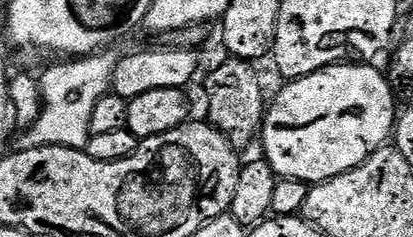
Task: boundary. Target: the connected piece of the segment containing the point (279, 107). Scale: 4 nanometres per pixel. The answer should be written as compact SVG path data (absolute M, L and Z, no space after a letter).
M354 61L340 63L332 67L326 67L323 71L317 71L311 75L306 75L302 79L287 82L285 86L286 88L284 88L275 99L273 96L266 117L262 121L262 129L260 132L260 144L262 143L263 149L266 150L266 152L264 152L264 158L279 179L295 179L307 185L328 181L332 177L336 177L340 173L344 173L348 169L360 165L372 152L383 146L383 144L389 140L386 138L388 138L389 135L391 138L392 132L395 130L396 111L394 115L394 99L396 99L396 95L395 92L390 90L389 78L387 78L383 72L381 75L381 73L374 68L374 65L359 65Z

